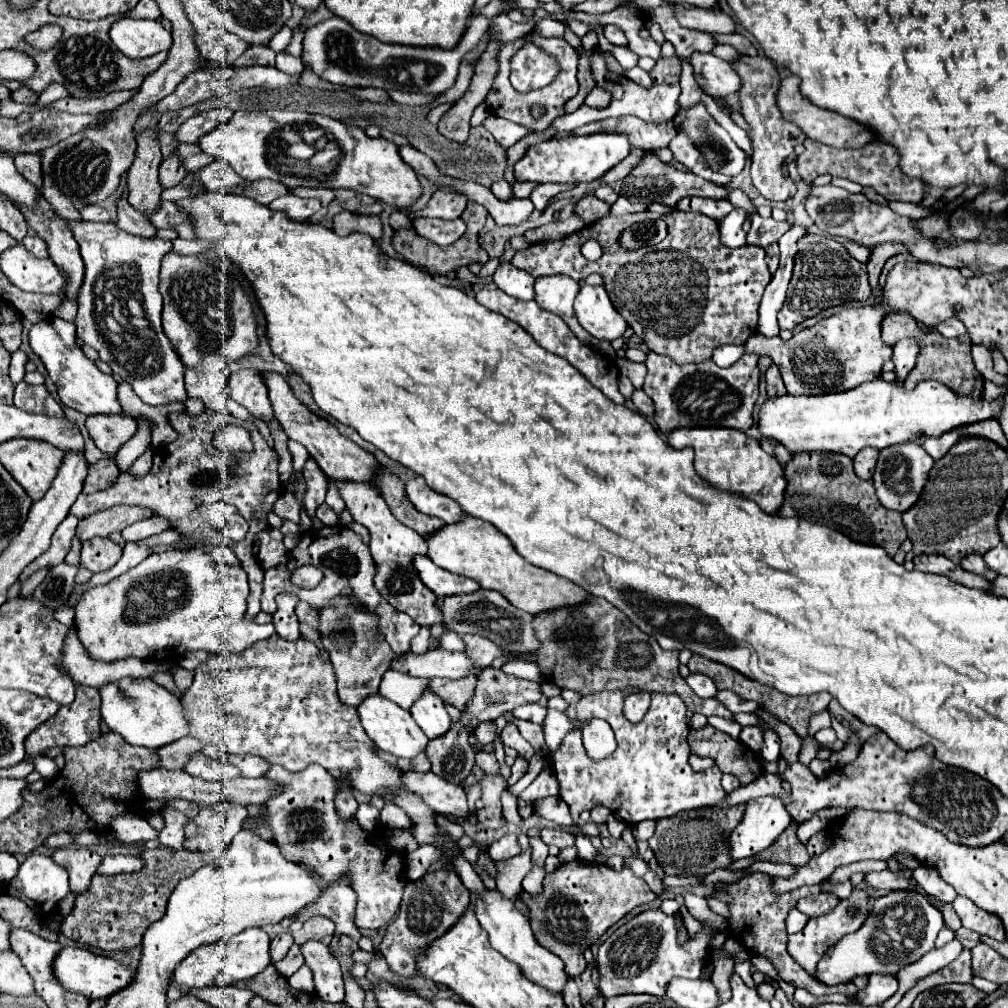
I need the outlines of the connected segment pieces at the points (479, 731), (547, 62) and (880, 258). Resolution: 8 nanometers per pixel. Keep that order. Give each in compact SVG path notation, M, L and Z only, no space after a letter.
M482 722L476 730L474 730L474 740L476 740L476 748L478 748L478 752L482 752L488 744L492 744L492 740L494 740L494 722Z
M524 44L510 58L510 80L518 92L530 92L542 88L554 80L558 74L558 64L548 58L534 44Z
M884 242L884 244L872 248L872 254L870 254L868 262L866 262L868 276L870 276L870 286L872 286L872 288L878 290L878 276L880 276L880 272L882 272L884 262L886 262L890 256L900 254L900 252L904 252L904 250L906 250L906 246L900 246L900 242L890 242L890 244Z

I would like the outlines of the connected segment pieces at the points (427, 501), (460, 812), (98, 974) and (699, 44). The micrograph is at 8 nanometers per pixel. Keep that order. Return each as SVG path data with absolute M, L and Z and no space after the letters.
M420 476L406 482L406 494L408 494L408 500L416 506L416 510L424 514L438 516L446 524L454 524L460 520L460 514L462 514L460 506L452 498L444 494L436 494L436 490L432 492L432 488L428 488L424 478Z
M402 772L400 782L404 790L422 798L426 806L432 806L444 816L466 816L470 812L462 786L454 786L448 780L432 772Z
M64 946L60 950L60 956L54 958L52 966L54 966L54 978L66 990L84 994L90 1000L94 1000L94 998L108 998L112 992L118 992L124 986L128 986L130 980L132 980L132 976L134 976L134 970L128 970L126 966L118 964L116 960L112 960L108 956L96 956L90 950L68 948L68 946Z
M660 6L656 12L649 12L644 19L644 28L650 28L653 22L662 26L664 38L668 42L672 42L674 48L676 48L676 54L680 54L684 58L688 58L694 50L710 52L714 48L714 40L710 38L710 34L682 28L676 22L676 18L674 18L674 14L668 6Z

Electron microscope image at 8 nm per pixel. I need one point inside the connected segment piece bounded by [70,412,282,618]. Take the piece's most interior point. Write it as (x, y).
(189, 472)

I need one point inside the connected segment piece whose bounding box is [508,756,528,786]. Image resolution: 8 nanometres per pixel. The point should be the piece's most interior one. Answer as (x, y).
(520, 765)

